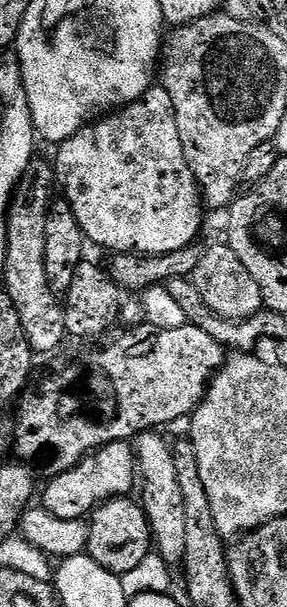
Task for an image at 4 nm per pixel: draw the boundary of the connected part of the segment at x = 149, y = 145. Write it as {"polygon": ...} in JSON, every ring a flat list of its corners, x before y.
{"polygon":[[161,84,152,85,150,90,145,92,136,102,131,102,124,106,118,112,112,112,98,120,83,126,72,138,66,138,63,142,58,143,59,150,53,157,53,174,63,185,62,197,71,206,73,215,76,216,77,224,83,230,83,235,88,243,96,242,99,246,104,246,107,252,116,254,168,254,169,252,181,252,192,242,200,237,199,229,203,226,203,210,205,203,199,192,199,181,193,176,189,168,189,160,185,160,185,148,181,144,181,132,177,128,177,116,173,108,173,100,169,92]]}

